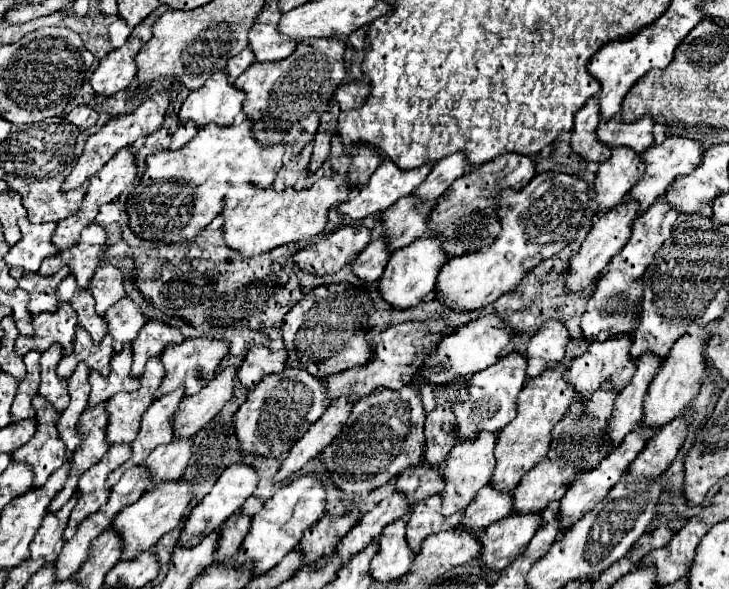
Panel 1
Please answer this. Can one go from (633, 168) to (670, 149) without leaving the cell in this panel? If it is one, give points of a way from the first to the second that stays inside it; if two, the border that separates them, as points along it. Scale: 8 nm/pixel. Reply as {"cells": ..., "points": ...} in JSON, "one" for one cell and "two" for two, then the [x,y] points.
{"cells":"two","points":[[628,198],[631,188],[644,174],[645,165],[642,153]]}

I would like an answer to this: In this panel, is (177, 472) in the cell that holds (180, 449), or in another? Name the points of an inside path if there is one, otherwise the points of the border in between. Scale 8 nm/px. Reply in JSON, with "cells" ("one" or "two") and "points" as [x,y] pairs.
{"cells":"one","points":[[179,461]]}

